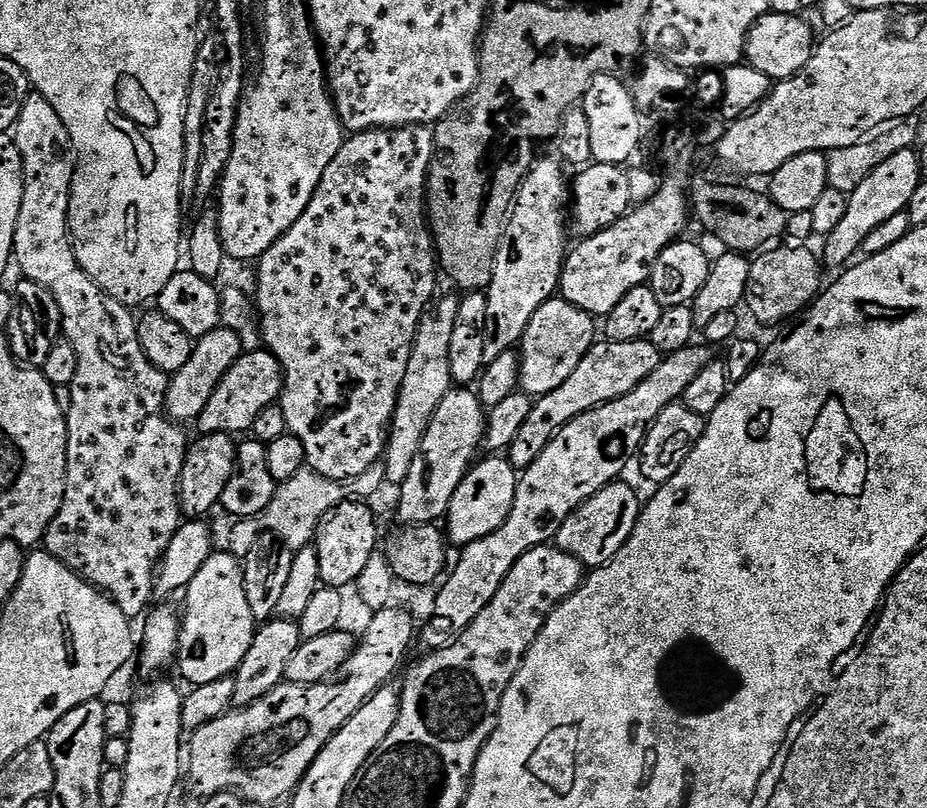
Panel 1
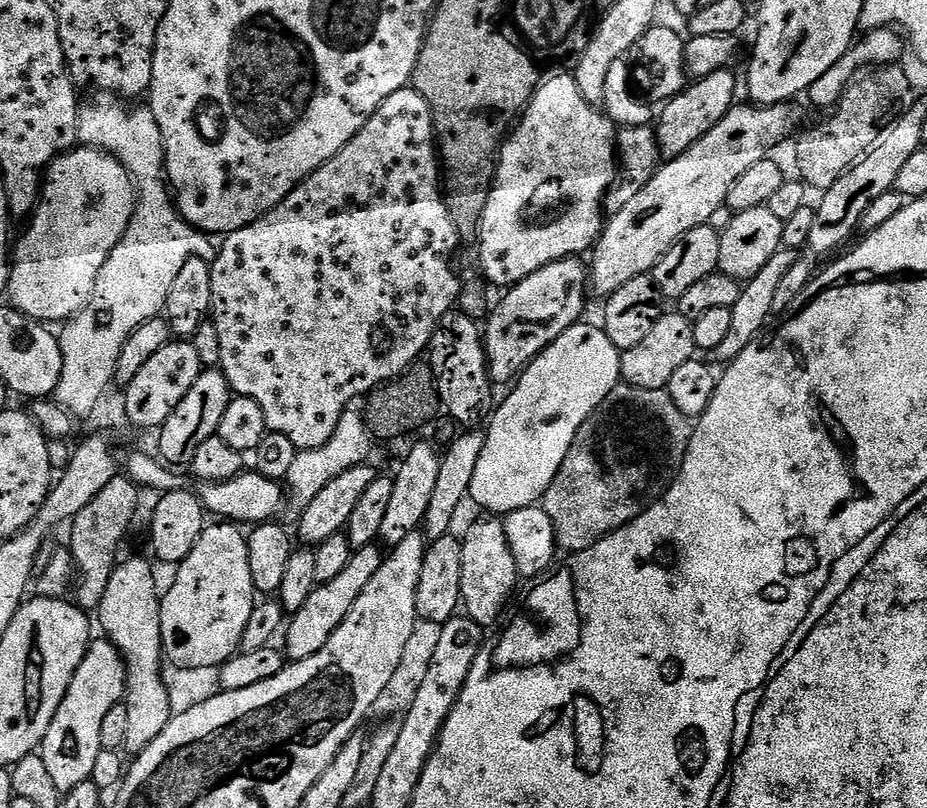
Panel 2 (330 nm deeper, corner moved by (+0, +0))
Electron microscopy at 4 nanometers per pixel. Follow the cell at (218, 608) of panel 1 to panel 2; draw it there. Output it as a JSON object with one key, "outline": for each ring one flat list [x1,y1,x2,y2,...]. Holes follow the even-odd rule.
{"outline":[[212,523,205,527,202,538,198,538,194,550,190,550,188,557,175,569,176,577,173,578,168,592,166,588,160,602,162,642,169,665,182,668,219,668,220,665,231,660,233,656,237,655,242,642,242,634,246,630,246,622,250,622,250,614,256,609,258,603,254,578,250,578,247,535,235,523]]}

